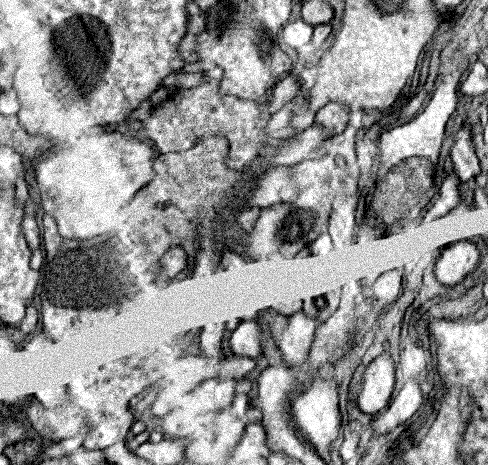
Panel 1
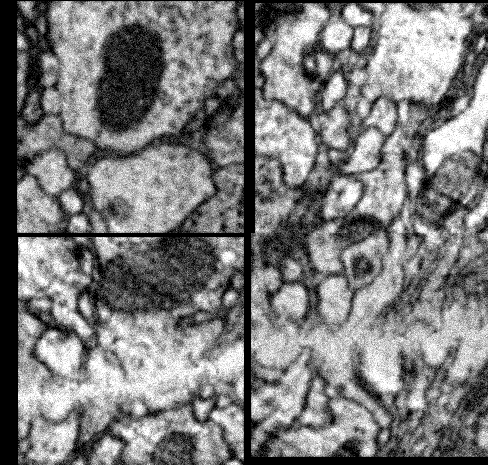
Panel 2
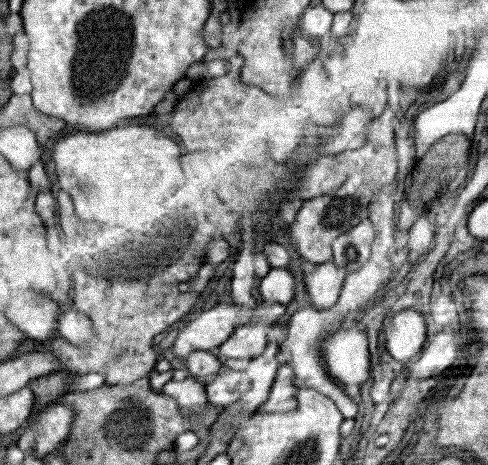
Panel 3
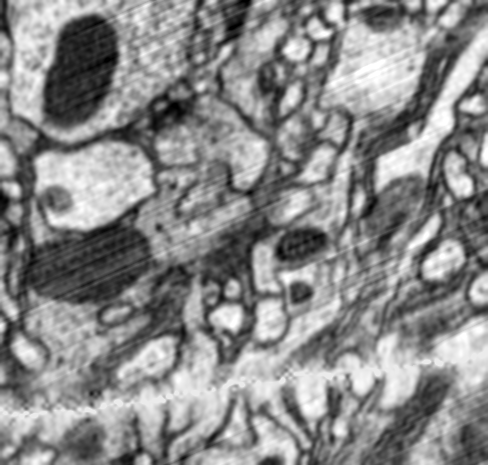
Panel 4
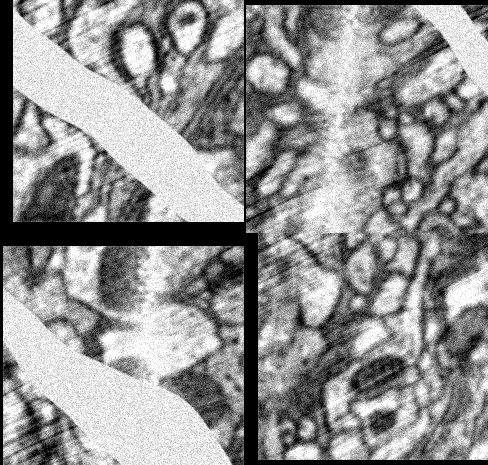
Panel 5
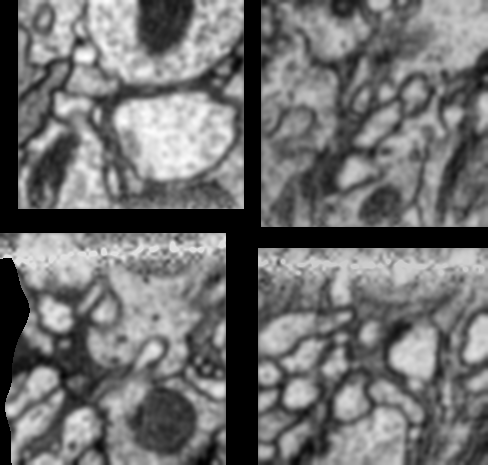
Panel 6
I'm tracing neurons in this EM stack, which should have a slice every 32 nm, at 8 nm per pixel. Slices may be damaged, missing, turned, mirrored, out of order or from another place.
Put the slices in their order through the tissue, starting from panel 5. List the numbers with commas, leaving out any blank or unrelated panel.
5, 4, 2, 3, 1, 6

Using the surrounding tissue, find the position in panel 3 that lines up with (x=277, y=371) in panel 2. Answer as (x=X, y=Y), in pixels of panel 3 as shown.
(x=243, y=360)

